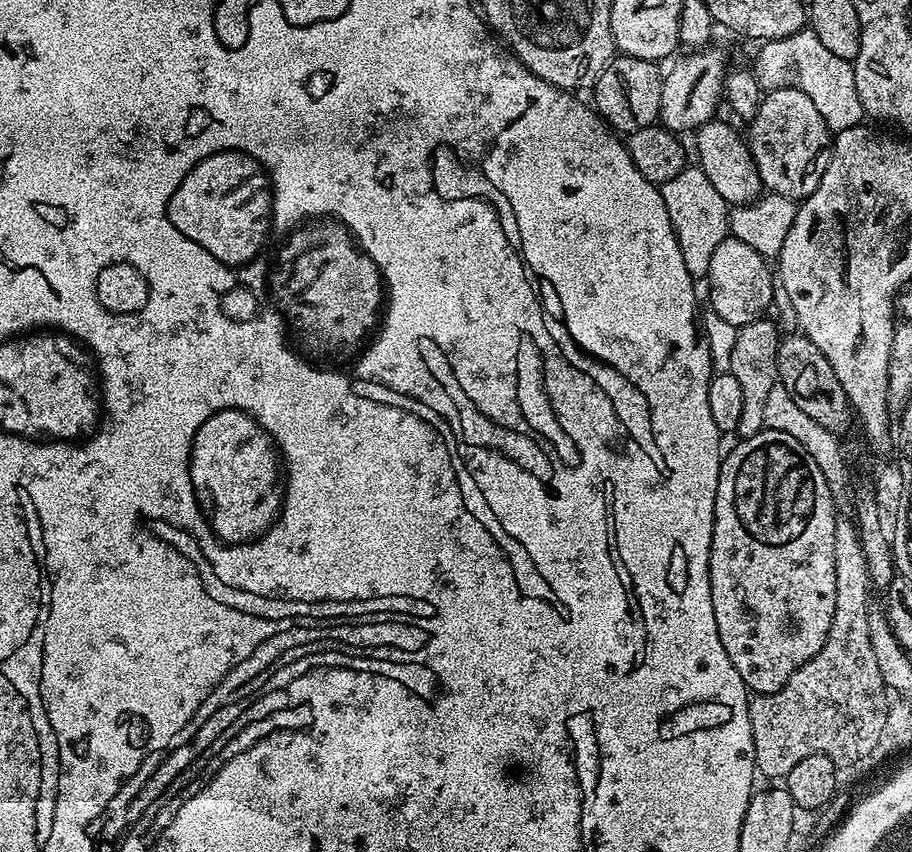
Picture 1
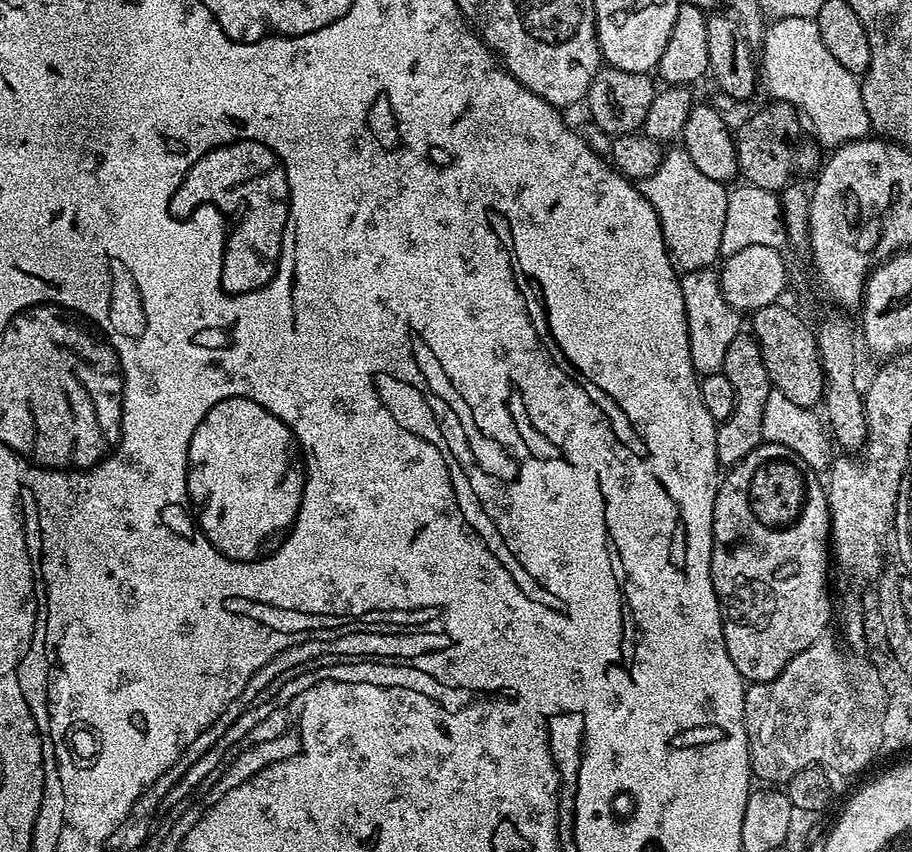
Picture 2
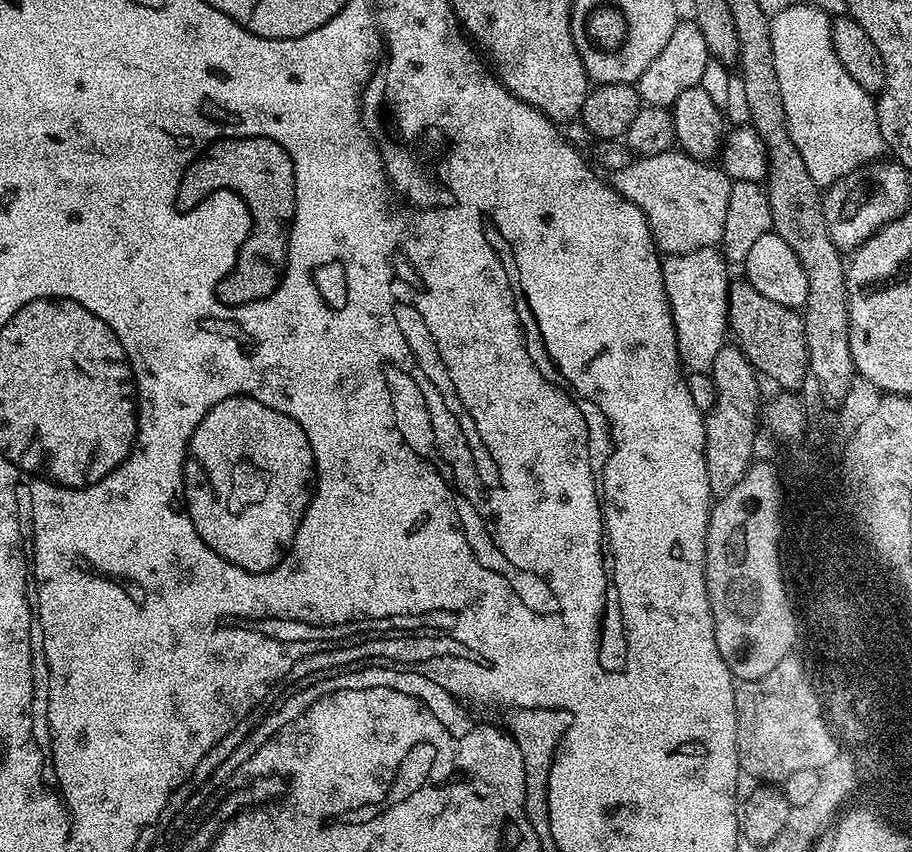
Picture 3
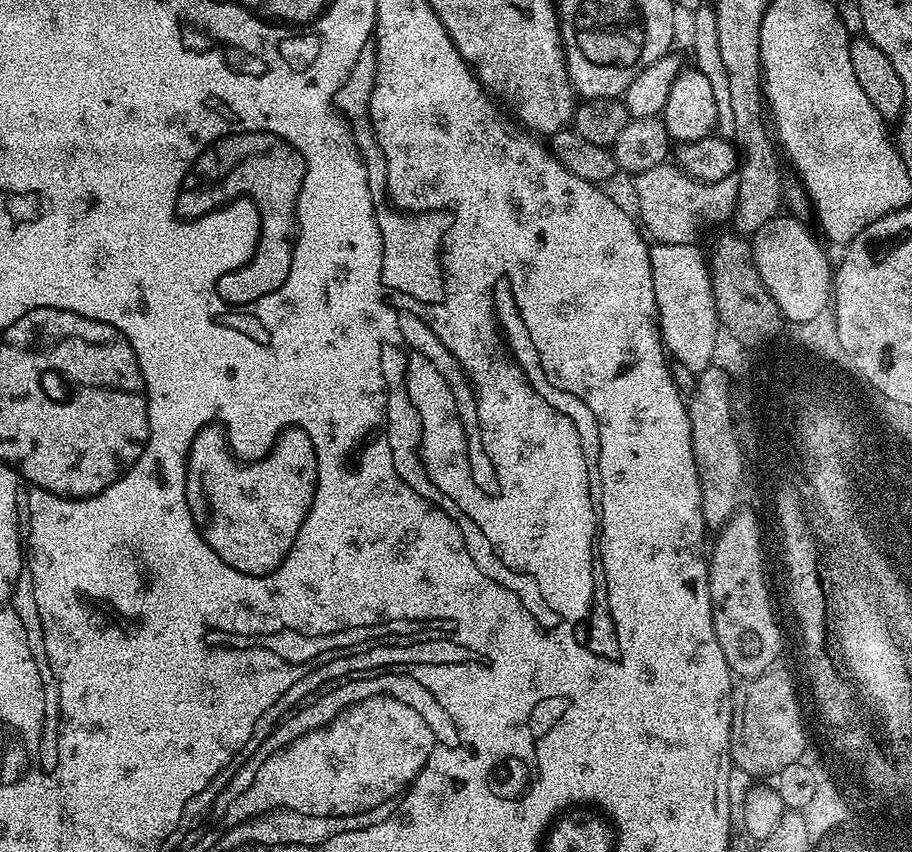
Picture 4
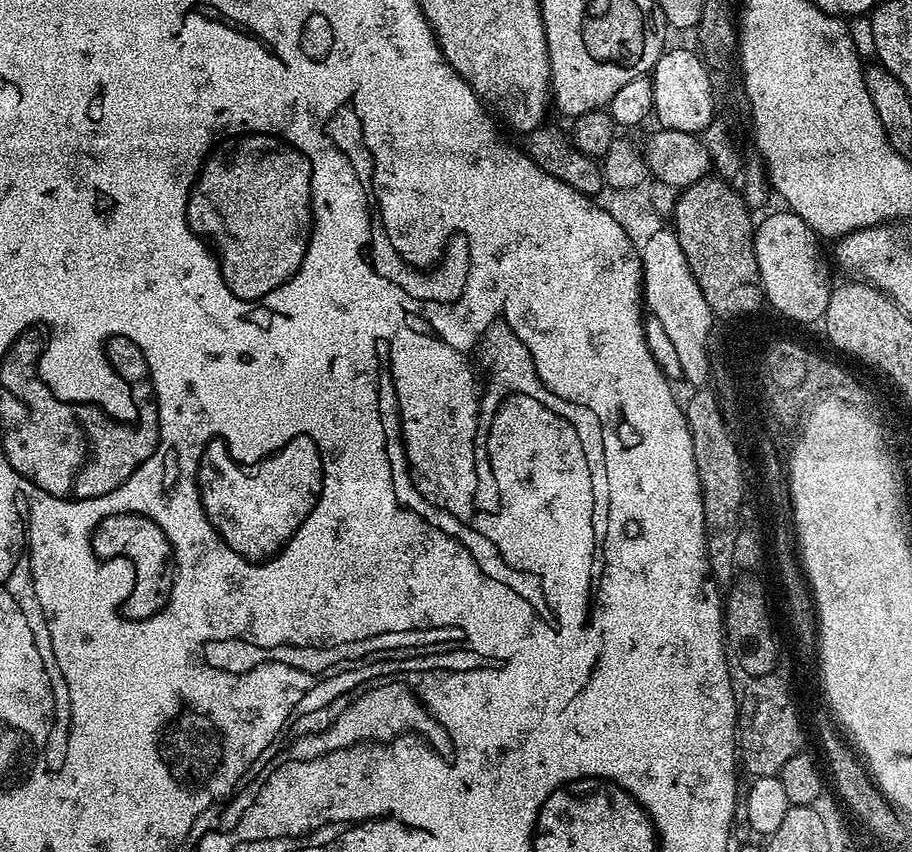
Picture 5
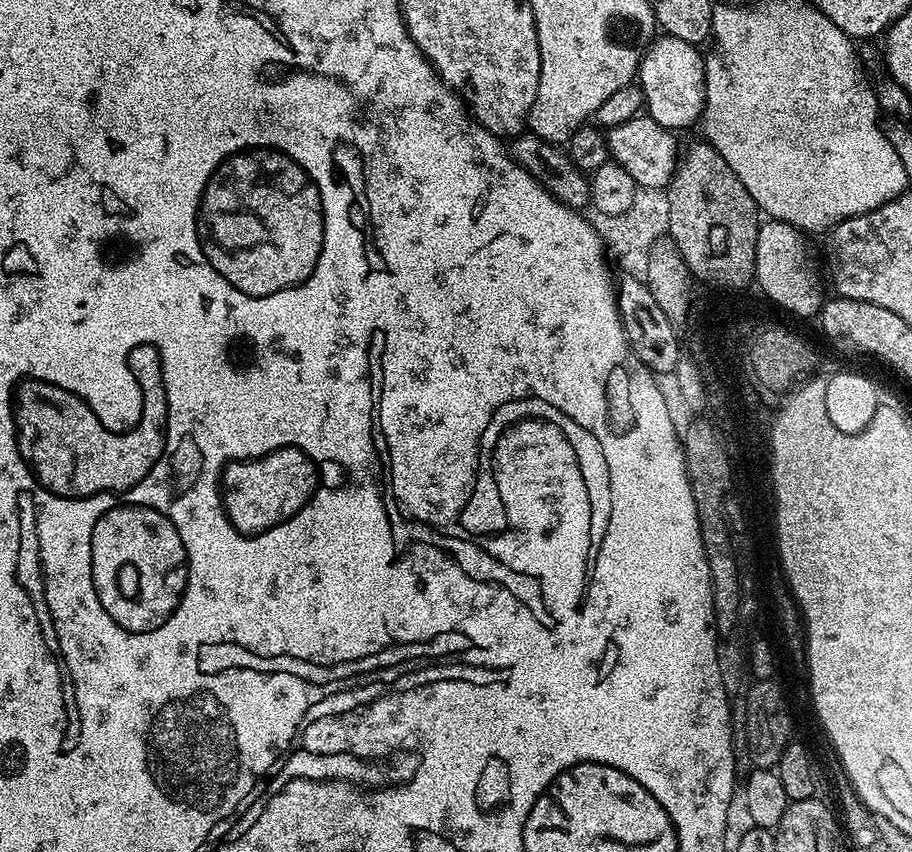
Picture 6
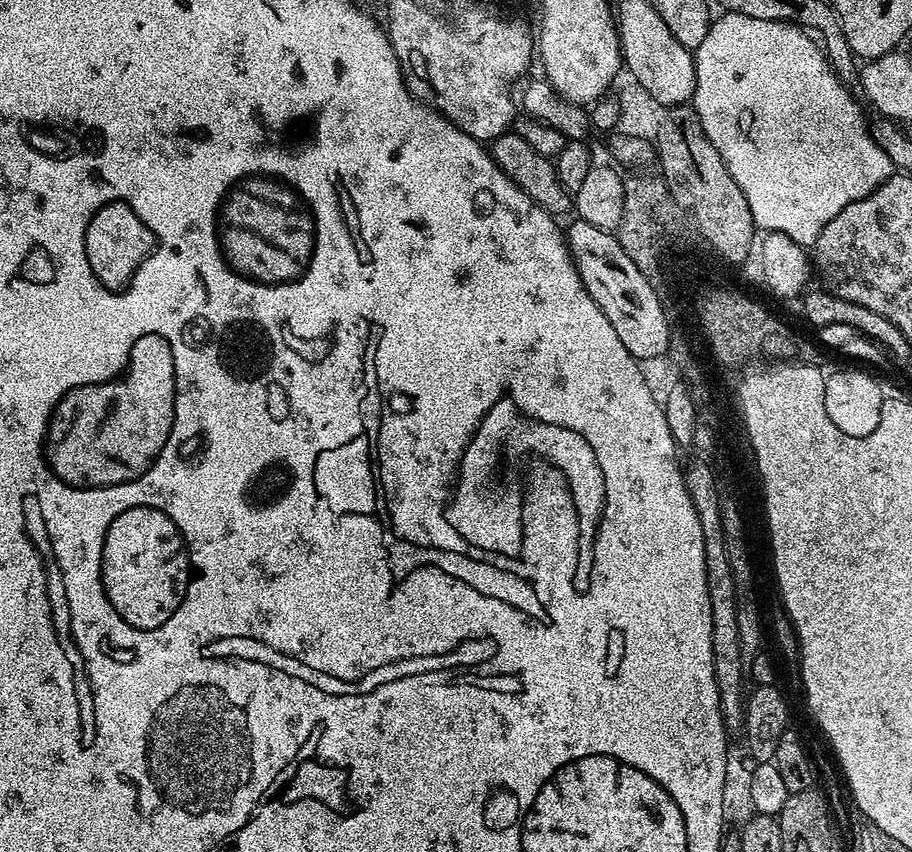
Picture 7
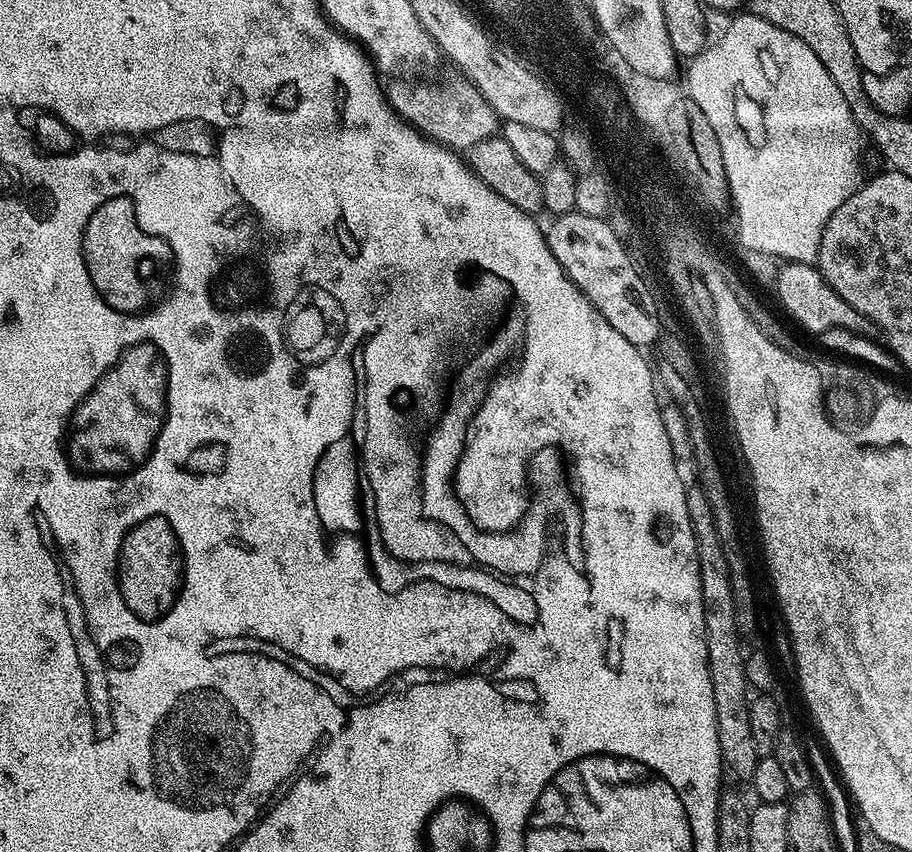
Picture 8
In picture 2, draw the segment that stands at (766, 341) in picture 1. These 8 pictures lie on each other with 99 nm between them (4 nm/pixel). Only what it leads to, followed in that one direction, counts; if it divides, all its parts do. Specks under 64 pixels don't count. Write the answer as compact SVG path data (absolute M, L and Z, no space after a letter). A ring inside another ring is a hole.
M741 334L730 342L726 350L726 362L723 374L730 380L734 388L736 405L732 416L726 418L716 430L716 453L721 465L731 466L746 458L750 450L754 450L763 441L762 416L763 407L772 391L772 383L766 374L766 366L762 362L760 342L751 334Z

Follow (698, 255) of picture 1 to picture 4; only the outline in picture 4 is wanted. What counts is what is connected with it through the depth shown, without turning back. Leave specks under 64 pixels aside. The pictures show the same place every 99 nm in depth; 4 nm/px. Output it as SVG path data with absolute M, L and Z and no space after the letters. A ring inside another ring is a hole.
M672 162L635 173L633 180L636 181L632 184L632 192L636 195L635 211L643 231L658 244L695 245L700 231L707 224L731 221L732 212L738 202L739 176L736 172L726 175L722 182L703 184L701 180L690 178L683 169Z

